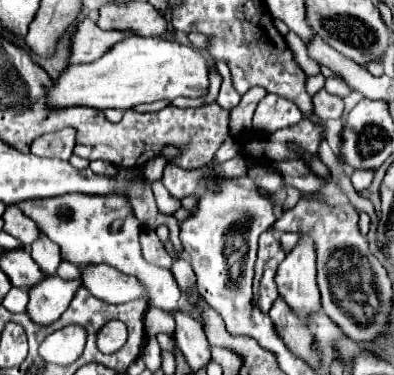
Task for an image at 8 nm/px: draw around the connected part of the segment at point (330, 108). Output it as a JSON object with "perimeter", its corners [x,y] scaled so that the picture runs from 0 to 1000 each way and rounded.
{"perimeter":[[[822,235],[794,256],[794,283],[799,283],[799,304],[815,320],[860,315],[876,285],[871,264],[835,251]]]}

